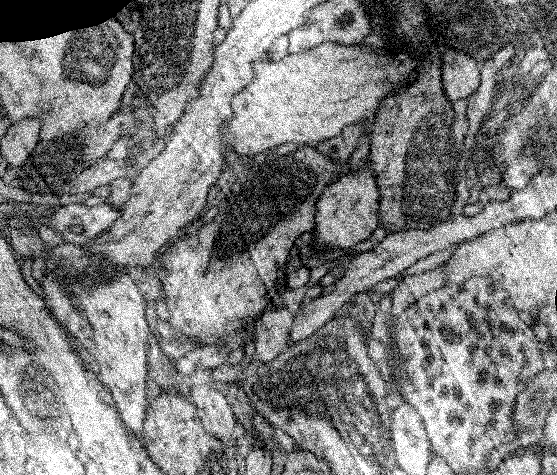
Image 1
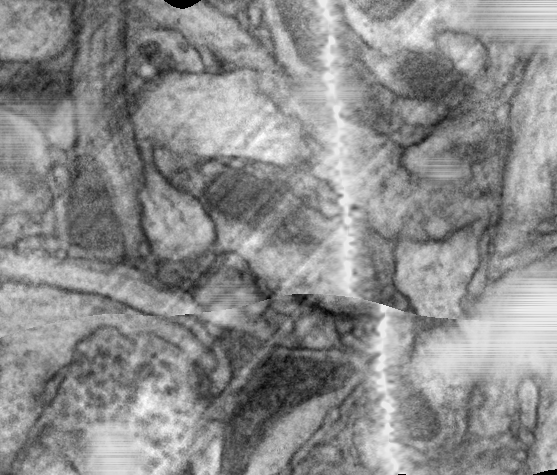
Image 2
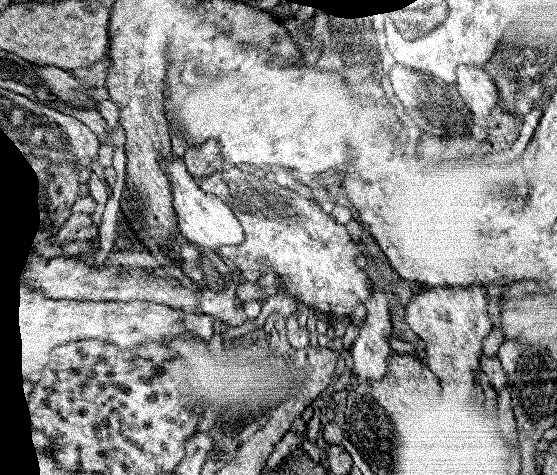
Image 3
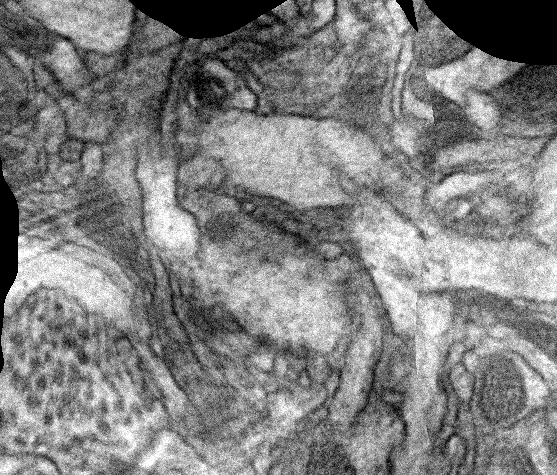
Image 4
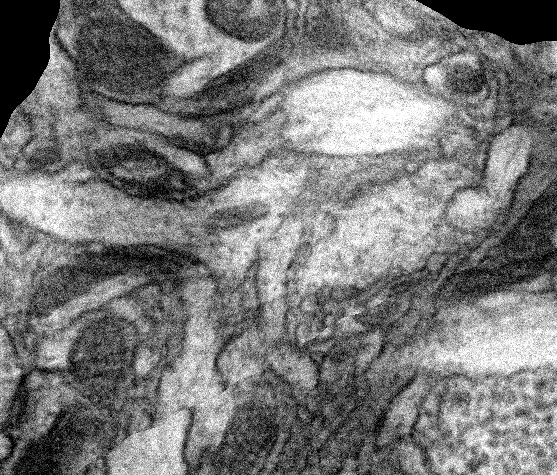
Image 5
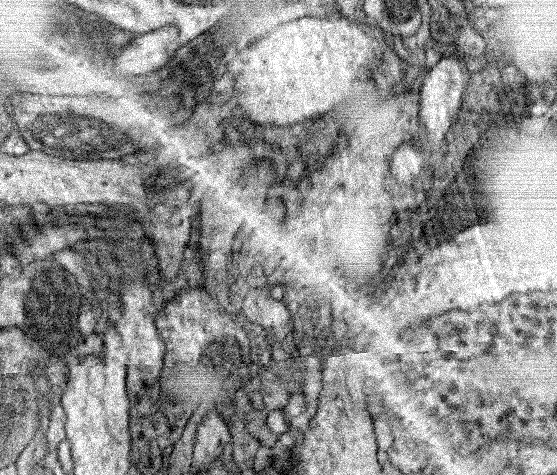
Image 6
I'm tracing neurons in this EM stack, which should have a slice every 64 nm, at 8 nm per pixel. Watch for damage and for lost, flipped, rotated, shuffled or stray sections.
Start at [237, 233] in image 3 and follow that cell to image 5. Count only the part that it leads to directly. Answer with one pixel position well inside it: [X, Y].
[508, 152]

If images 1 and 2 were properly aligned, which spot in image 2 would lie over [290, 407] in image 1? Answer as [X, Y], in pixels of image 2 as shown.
[318, 393]

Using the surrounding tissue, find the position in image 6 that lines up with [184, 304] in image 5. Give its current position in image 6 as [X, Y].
[119, 264]

